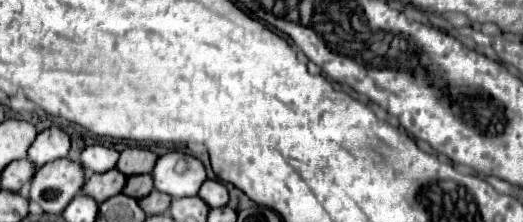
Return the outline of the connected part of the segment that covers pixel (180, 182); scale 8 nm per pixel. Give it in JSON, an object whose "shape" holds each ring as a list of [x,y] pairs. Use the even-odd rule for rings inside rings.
{"shape":[[[166,153],[156,161],[154,171],[150,173],[154,181],[154,189],[168,193],[170,197],[192,197],[198,193],[200,185],[206,179],[204,165],[190,155],[182,153]],[[178,159],[186,159],[188,169],[184,173],[178,173],[174,167]]]}

